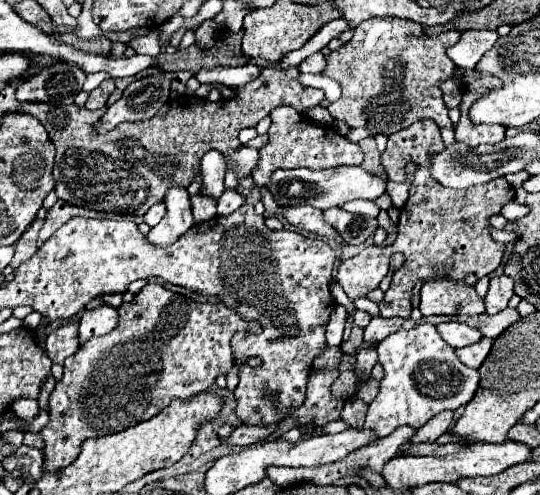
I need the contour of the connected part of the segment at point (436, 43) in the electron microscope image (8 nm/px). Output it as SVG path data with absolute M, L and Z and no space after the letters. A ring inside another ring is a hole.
M374 17L366 19L366 23L360 23L354 31L354 37L344 43L338 51L330 51L326 57L326 67L322 75L332 77L342 87L342 97L336 103L328 105L328 111L334 119L344 121L348 127L364 127L372 135L392 135L404 127L410 127L412 123L420 119L432 119L438 127L452 129L452 121L448 117L448 109L442 101L440 83L454 77L456 65L446 57L446 49L458 41L458 31L446 31L438 35L426 35L420 25L406 23L406 19L394 19L394 17Z

